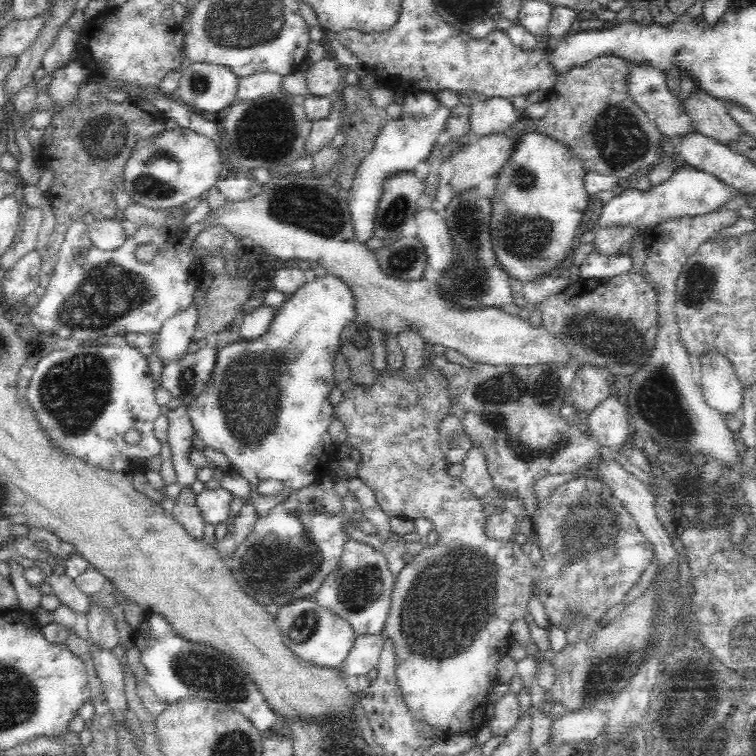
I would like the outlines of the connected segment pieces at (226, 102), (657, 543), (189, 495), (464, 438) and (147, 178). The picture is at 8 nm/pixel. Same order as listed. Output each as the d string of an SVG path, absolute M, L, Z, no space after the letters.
M191 62L183 70L174 98L193 110L220 112L236 102L238 80L228 67Z
M612 460L604 461L599 466L599 473L600 478L604 479L604 482L607 482L612 487L613 493L624 503L624 506L630 511L630 514L638 523L640 530L643 531L652 543L657 564L659 566L668 564L676 556L676 548L679 548L679 546L674 546L676 542L670 542L672 538L668 538L668 533L666 533L666 530L660 523L656 511L654 511L655 499L652 493L648 491L648 487L644 485L644 482L638 480L637 477L630 473L630 471L626 471L620 463Z
M182 486L171 514L194 538L202 538L204 519L197 507L197 495L191 486Z
M450 414L439 424L440 447L448 462L462 462L473 446L473 440L466 432L462 419Z
M166 128L155 137L140 141L131 152L125 164L122 183L132 203L152 209L168 209L195 203L203 194L207 194L217 184L217 175L221 168L221 156L216 145L210 139L196 134L193 130L184 130L178 134L176 130Z

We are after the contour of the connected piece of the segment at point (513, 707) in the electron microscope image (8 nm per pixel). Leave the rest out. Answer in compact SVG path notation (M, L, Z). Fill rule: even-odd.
M511 684L509 690L489 708L487 720L491 731L498 735L507 735L513 730L522 718L522 705L514 694Z

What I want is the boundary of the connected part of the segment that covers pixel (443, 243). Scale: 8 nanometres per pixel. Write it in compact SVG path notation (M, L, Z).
M431 208L417 210L416 239L423 247L426 264L431 273L442 273L452 262L453 248L445 218Z

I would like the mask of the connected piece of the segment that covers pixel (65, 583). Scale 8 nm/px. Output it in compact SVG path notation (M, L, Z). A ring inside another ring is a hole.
M43 572L42 578L44 583L50 584L53 594L62 604L74 608L80 617L84 615L86 608L90 606L90 599L75 585L73 579L55 573L47 576Z

